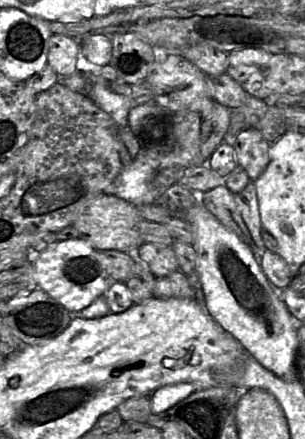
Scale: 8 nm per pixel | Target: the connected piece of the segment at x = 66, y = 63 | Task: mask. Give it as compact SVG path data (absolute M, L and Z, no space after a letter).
M52 34L49 39L47 64L60 77L67 77L76 71L80 56L79 42L64 34Z

